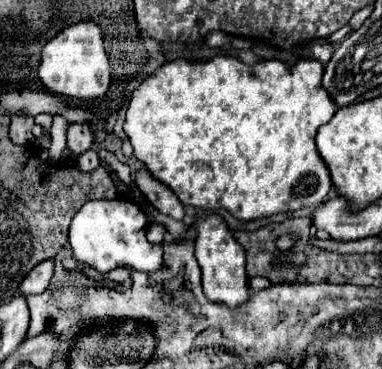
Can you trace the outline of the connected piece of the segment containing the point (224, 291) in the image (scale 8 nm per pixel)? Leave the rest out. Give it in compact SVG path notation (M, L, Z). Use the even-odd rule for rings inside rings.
M207 216L195 224L197 240L195 240L195 258L201 268L201 282L207 300L215 304L225 304L229 308L237 308L249 300L249 278L245 270L245 250L235 242L227 224L219 216Z

